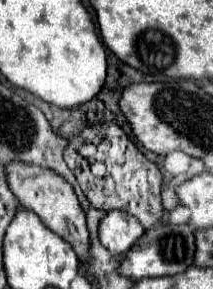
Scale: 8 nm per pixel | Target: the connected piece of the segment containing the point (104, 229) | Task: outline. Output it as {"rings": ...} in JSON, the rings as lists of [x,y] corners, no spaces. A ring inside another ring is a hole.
{"rings":[[[109,211],[99,225],[101,245],[115,257],[123,257],[143,233],[143,225],[125,211]]]}

